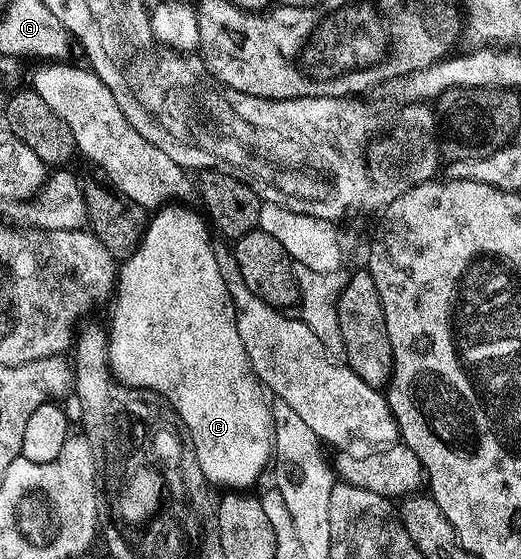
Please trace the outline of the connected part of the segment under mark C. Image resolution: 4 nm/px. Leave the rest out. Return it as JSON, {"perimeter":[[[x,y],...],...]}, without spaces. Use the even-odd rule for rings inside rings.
{"perimeter":[[[167,205],[156,210],[150,216],[147,232],[139,242],[139,248],[128,259],[122,260],[117,271],[117,286],[113,292],[115,308],[111,311],[111,325],[109,324],[110,340],[108,343],[111,370],[116,379],[120,379],[125,385],[139,387],[142,391],[155,391],[163,399],[167,399],[168,405],[176,408],[187,435],[191,438],[191,447],[196,453],[196,459],[200,463],[201,472],[208,484],[215,482],[227,487],[225,489],[251,489],[259,479],[259,473],[268,468],[272,460],[272,448],[275,445],[274,427],[271,420],[271,404],[265,394],[265,388],[255,375],[253,365],[249,365],[249,353],[245,353],[245,345],[241,345],[241,336],[237,334],[237,317],[233,309],[233,301],[229,297],[229,289],[225,285],[225,277],[221,277],[219,268],[219,255],[211,248],[212,228],[208,220],[198,210],[190,211],[187,205]]]}

